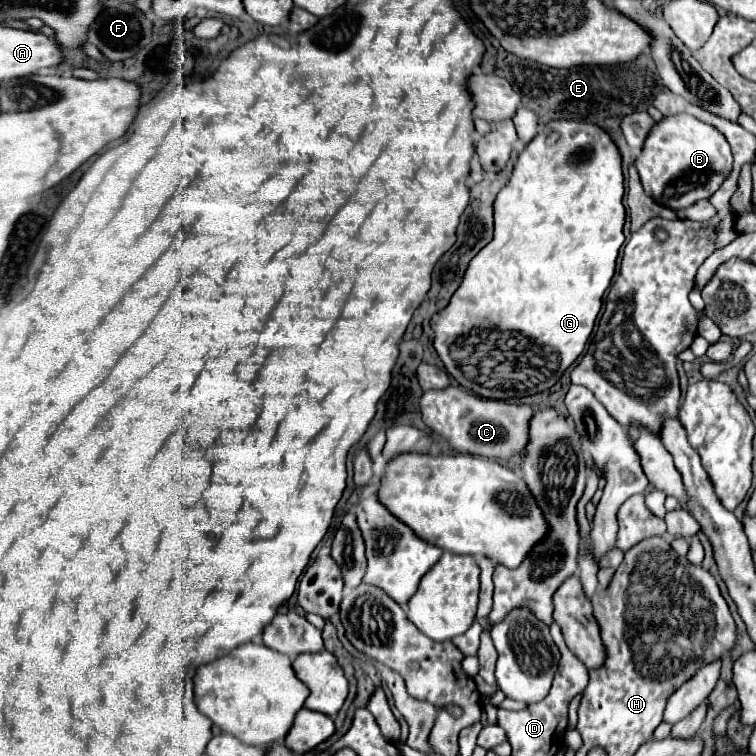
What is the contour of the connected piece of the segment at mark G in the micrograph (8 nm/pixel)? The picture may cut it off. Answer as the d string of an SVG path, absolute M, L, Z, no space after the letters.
M553 120L549 122L521 152L511 180L499 190L495 202L493 202L493 216L495 216L495 232L493 240L479 250L479 254L469 262L465 276L461 280L461 286L455 290L451 296L449 304L439 310L431 318L431 328L435 330L435 350L439 358L443 360L447 372L469 392L481 396L481 398L491 398L491 400L511 400L511 398L521 398L521 396L531 396L537 392L543 392L551 388L561 374L577 360L577 356L583 352L587 338L593 332L595 318L601 310L601 298L605 290L611 284L611 278L615 274L615 260L619 254L619 248L625 240L623 236L623 222L625 222L625 208L621 204L623 200L623 170L621 170L621 154L613 140L605 134L605 130L599 130L595 124L587 122L573 122L573 120Z

